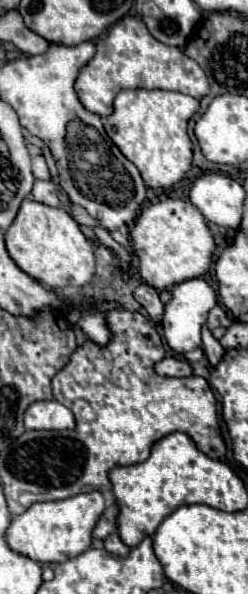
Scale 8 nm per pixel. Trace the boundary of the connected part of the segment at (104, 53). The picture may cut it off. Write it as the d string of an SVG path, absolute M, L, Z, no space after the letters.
M125 16L121 18L121 22L109 28L107 38L97 42L97 52L93 60L89 60L81 68L79 78L75 82L75 90L83 106L99 116L109 116L113 112L113 100L117 92L125 88L175 90L189 94L197 100L209 92L207 76L199 68L199 64L187 58L179 48L155 40L145 28L143 20L133 16Z

